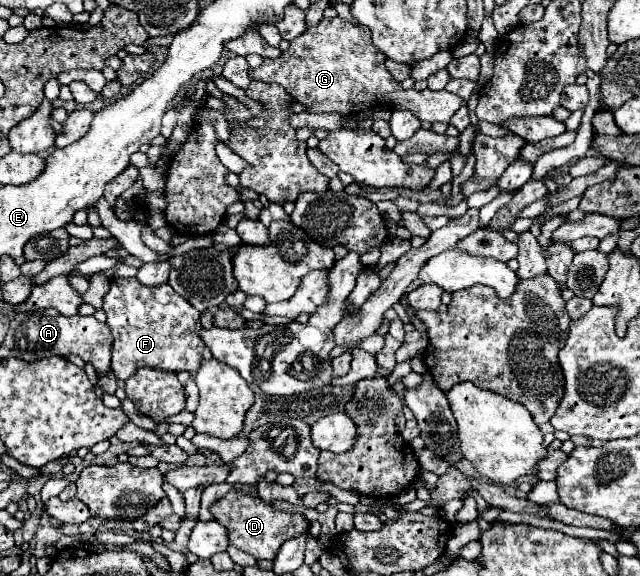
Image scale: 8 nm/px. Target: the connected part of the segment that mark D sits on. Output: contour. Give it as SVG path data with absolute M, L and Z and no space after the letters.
M231 490L227 492L219 502L215 502L211 506L211 512L215 516L215 520L225 526L227 530L227 538L229 544L237 546L239 550L265 560L273 560L277 556L277 550L281 548L281 544L293 536L303 534L309 528L309 522L303 514L295 514L295 512L283 512L277 510L273 504L263 502L259 496L251 496L239 490Z

